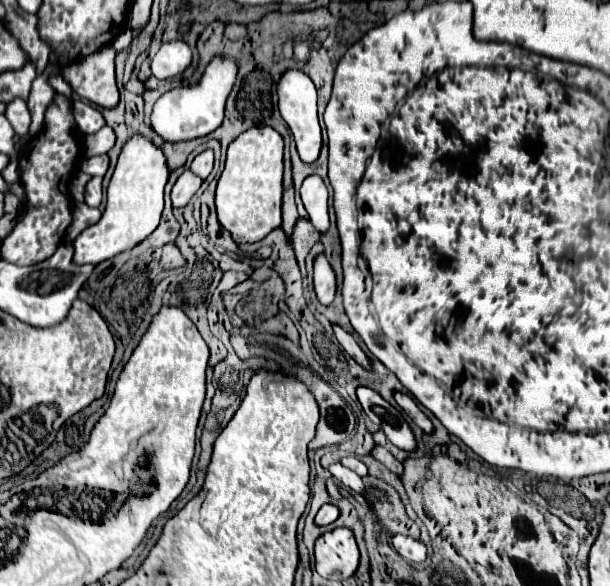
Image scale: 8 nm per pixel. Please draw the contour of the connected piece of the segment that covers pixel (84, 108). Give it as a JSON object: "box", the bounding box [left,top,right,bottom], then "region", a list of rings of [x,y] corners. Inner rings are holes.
{"box":[73,99,105,135],"region":[[[79,99],[73,101],[73,115],[75,115],[75,123],[77,123],[79,131],[85,135],[95,133],[105,125],[105,119],[101,117],[101,113],[95,107],[91,107],[89,103],[79,101]]]}

